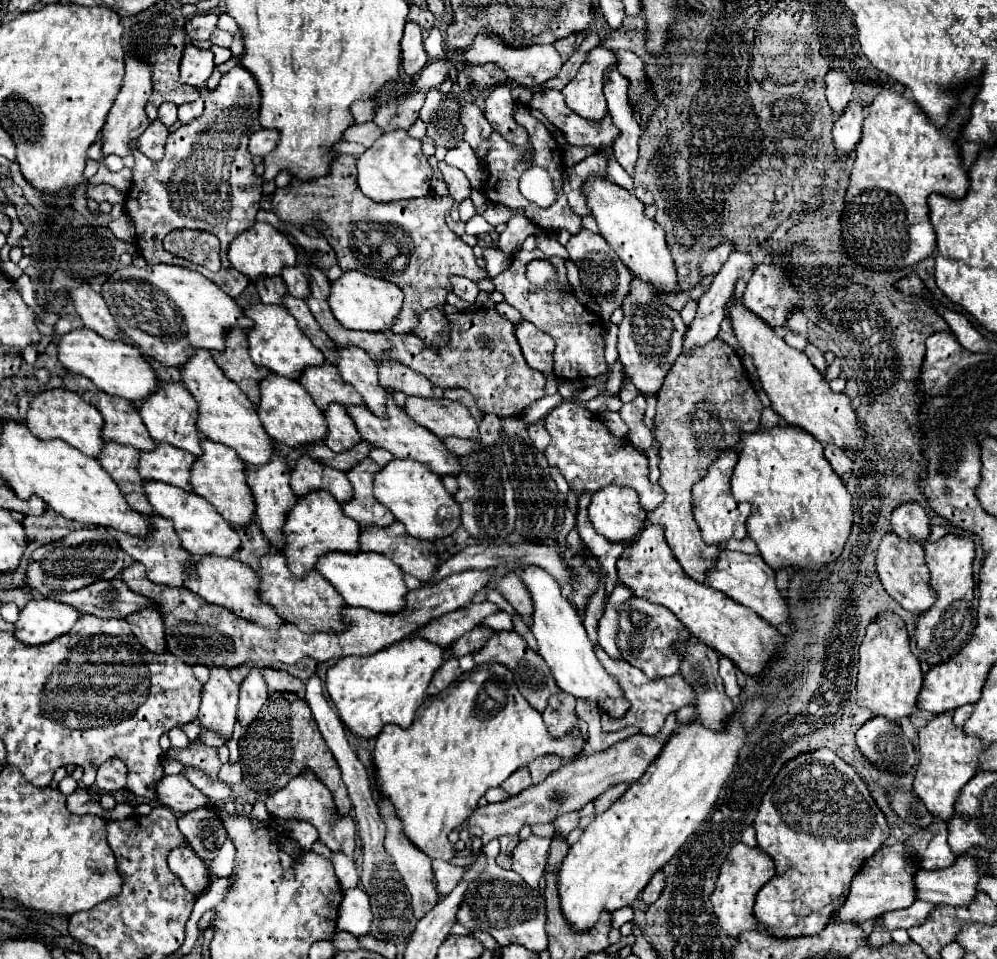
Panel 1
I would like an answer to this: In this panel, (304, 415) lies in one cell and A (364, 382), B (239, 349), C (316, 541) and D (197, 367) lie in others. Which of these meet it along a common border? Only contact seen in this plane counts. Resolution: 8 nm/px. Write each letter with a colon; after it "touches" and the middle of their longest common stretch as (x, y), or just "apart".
A: apart
B: touches (259, 389)
C: apart
D: touches (263, 426)

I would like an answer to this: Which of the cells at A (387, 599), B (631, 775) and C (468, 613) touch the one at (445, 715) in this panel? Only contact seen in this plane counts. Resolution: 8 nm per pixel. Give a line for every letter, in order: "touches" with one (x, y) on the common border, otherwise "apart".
A: apart
B: touches (576, 756)
C: apart

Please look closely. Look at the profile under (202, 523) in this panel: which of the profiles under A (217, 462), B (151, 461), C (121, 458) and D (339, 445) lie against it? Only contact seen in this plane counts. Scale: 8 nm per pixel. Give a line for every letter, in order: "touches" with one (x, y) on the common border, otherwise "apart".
A: touches (215, 509)
B: touches (168, 483)
C: touches (146, 498)
D: apart

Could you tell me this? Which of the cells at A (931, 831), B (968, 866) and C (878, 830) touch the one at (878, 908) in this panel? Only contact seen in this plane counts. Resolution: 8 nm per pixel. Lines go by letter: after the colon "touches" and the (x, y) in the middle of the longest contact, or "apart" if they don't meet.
A: touches (910, 854)
B: touches (913, 884)
C: touches (851, 881)

